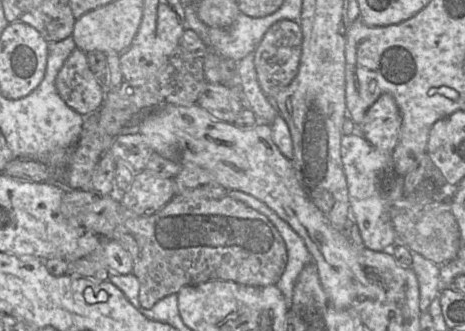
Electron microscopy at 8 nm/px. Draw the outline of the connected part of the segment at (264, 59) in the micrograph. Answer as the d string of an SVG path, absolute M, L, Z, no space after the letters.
M283 19L274 23L255 50L255 69L259 85L271 100L296 77L302 54L302 29L294 21Z

